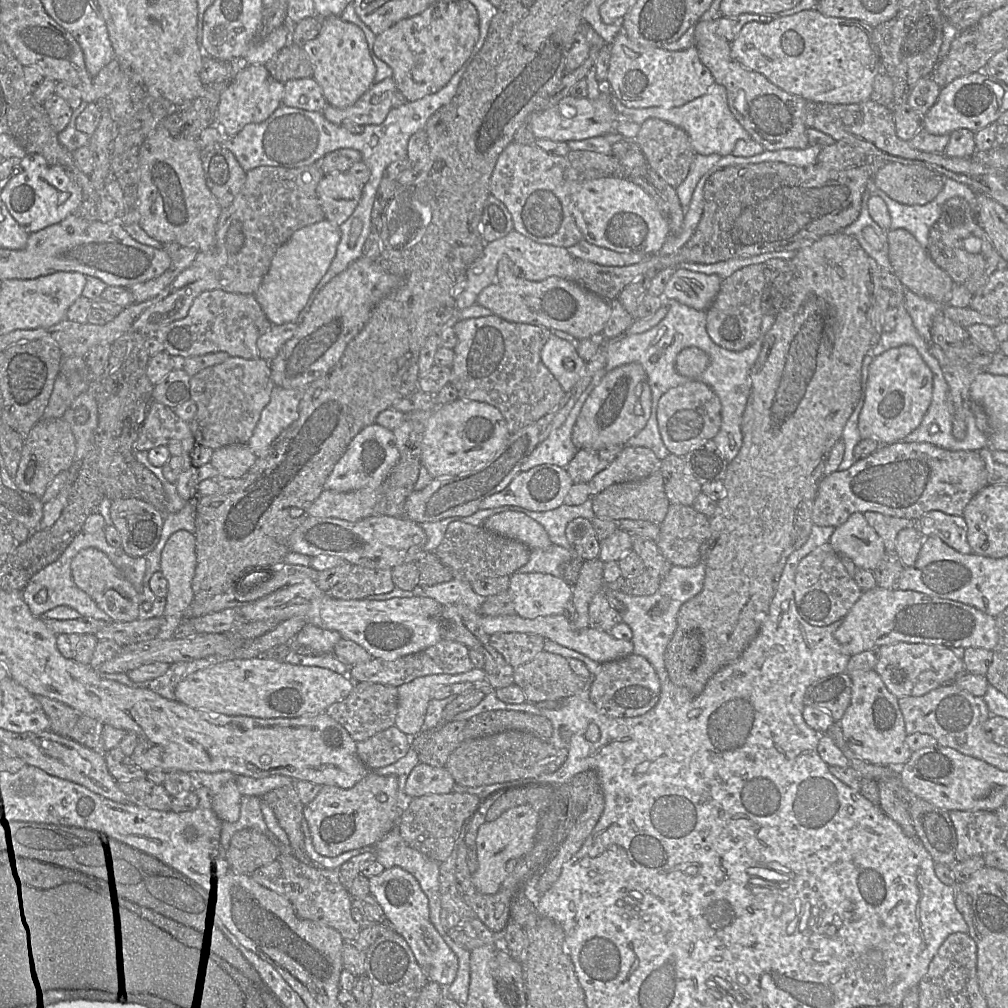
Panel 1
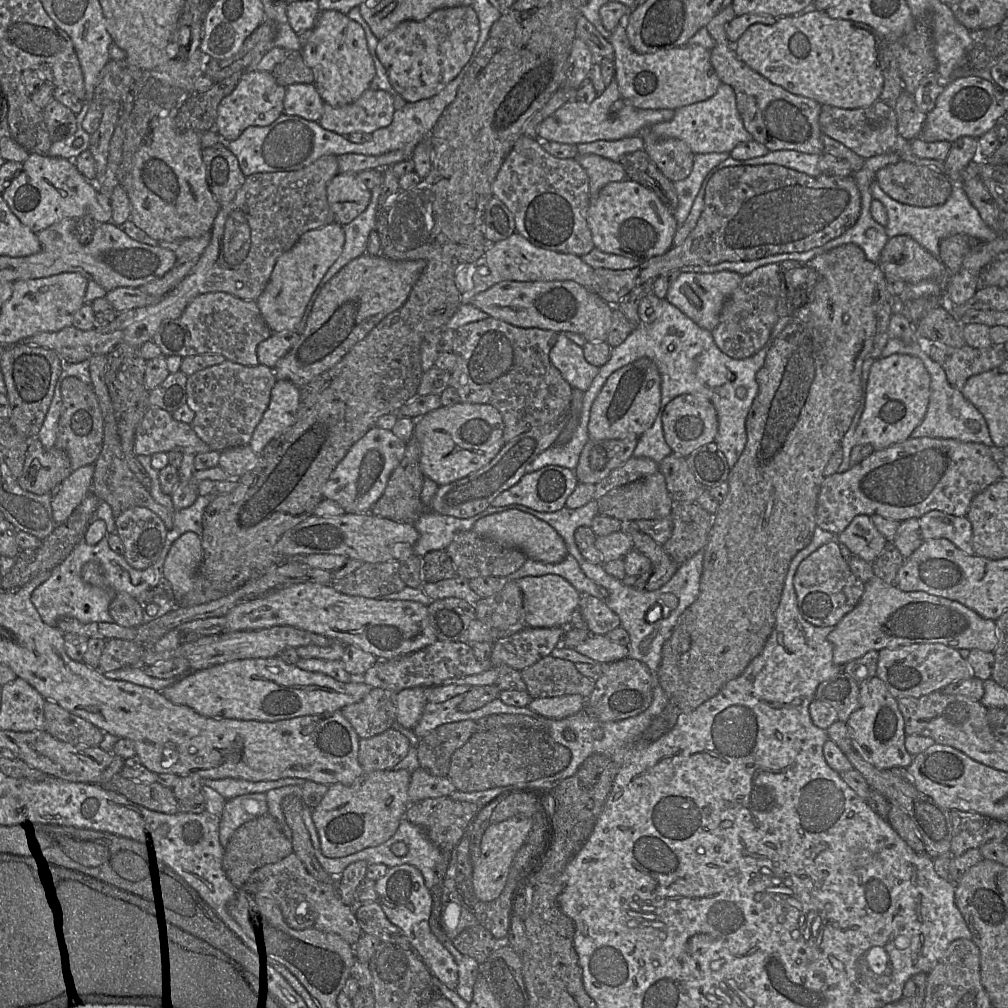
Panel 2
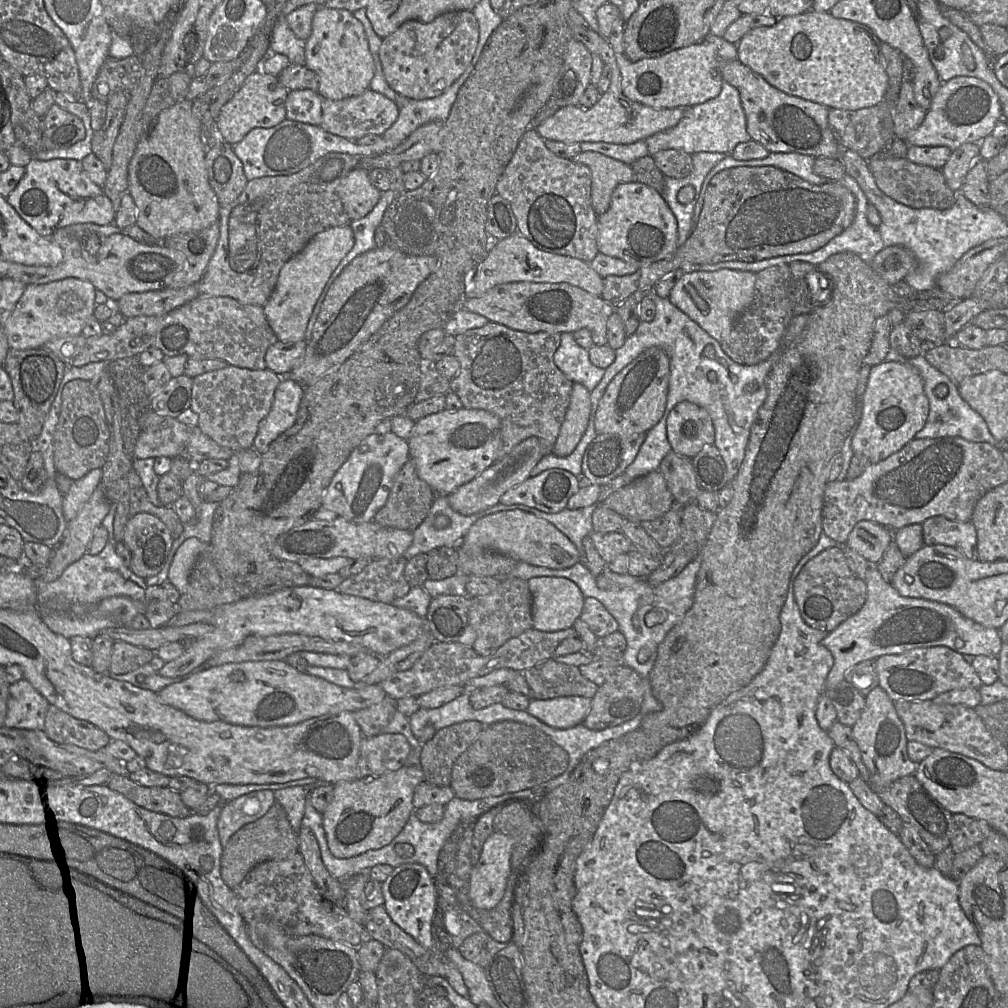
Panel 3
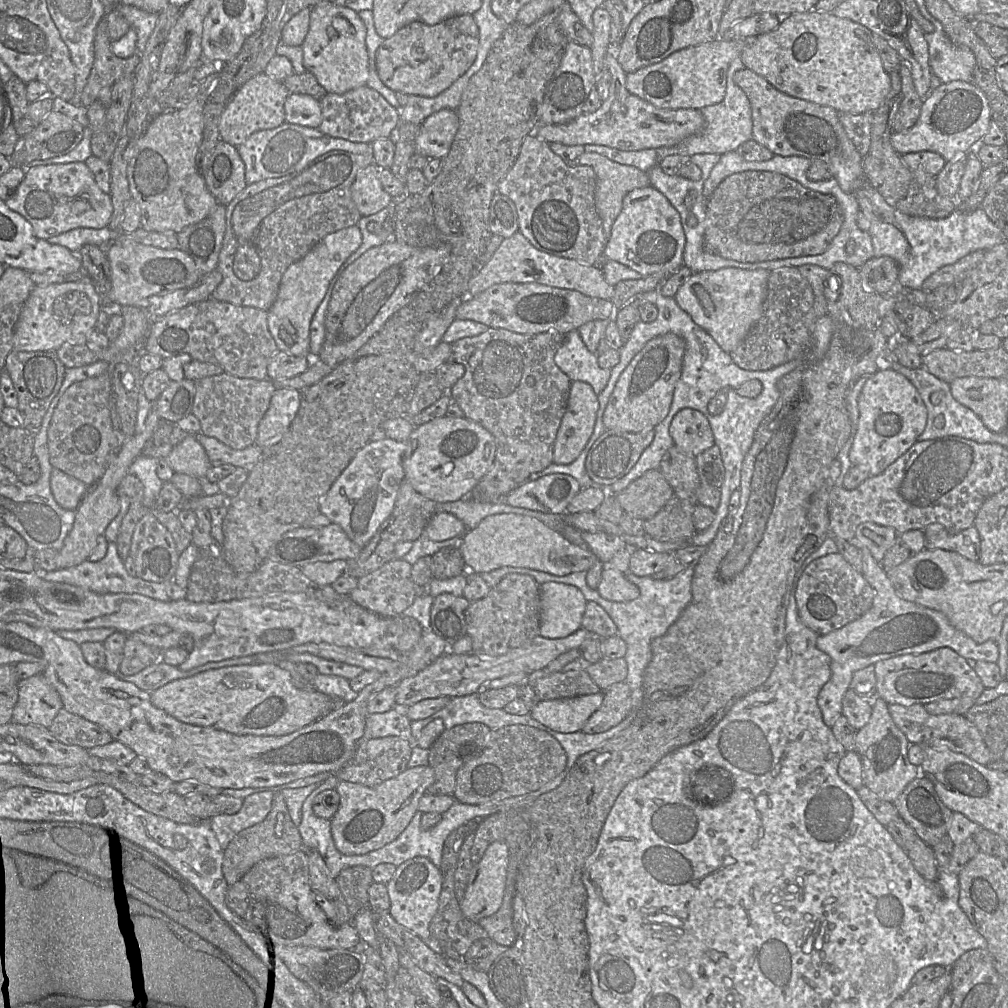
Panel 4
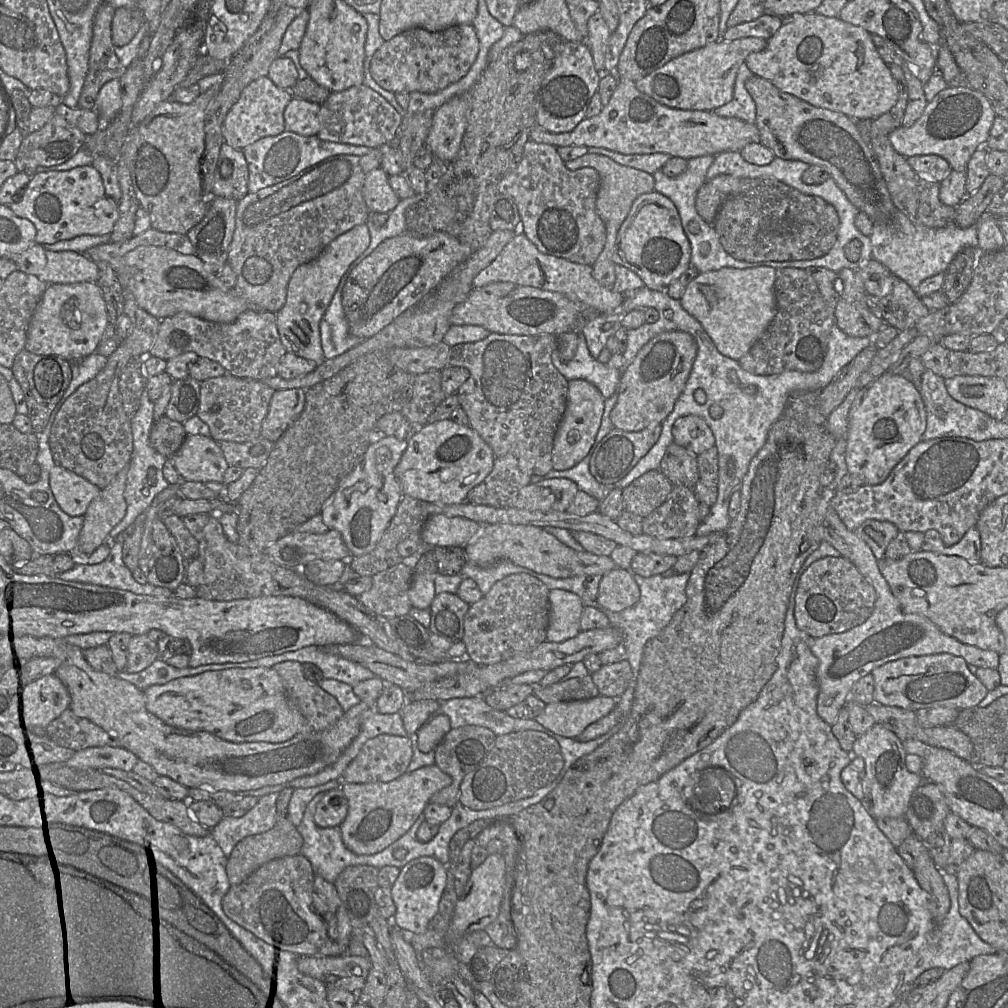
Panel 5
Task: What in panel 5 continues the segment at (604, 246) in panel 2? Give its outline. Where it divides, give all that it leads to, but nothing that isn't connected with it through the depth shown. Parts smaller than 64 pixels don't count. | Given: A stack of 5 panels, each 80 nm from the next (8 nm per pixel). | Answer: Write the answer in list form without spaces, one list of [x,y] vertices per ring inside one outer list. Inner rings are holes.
[[[655,190],[637,197],[618,231],[612,260],[636,273],[646,287],[666,291],[691,266],[691,245],[675,204]]]

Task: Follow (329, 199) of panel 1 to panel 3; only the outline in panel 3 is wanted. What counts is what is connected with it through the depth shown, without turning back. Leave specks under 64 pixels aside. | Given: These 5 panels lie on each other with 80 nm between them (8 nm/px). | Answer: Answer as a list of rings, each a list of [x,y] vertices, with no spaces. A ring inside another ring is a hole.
[[[356,167],[342,179],[337,194],[351,221],[355,221],[372,211],[382,192],[371,183],[368,170]]]

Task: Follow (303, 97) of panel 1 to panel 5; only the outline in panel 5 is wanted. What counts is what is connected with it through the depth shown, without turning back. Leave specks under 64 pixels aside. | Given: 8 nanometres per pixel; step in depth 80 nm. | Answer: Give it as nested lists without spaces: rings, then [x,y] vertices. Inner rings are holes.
[[[293,96],[284,110],[285,130],[303,136],[317,135],[320,108],[320,104]]]

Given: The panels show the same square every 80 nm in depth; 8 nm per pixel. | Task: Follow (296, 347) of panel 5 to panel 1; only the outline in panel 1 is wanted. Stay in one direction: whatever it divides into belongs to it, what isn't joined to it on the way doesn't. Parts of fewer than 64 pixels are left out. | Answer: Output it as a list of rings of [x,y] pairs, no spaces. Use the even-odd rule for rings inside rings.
[[[323,220],[295,231],[290,239],[278,248],[267,274],[254,294],[273,325],[296,321],[334,259],[340,238],[339,226]]]

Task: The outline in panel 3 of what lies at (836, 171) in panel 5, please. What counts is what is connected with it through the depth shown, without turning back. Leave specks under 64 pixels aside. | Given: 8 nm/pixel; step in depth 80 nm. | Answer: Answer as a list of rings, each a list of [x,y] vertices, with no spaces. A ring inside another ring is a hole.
[[[738,59],[720,60],[720,70],[723,80],[739,91],[747,132],[752,140],[760,143],[770,153],[800,153],[814,158],[838,158],[839,144],[829,126],[828,107],[775,88]]]

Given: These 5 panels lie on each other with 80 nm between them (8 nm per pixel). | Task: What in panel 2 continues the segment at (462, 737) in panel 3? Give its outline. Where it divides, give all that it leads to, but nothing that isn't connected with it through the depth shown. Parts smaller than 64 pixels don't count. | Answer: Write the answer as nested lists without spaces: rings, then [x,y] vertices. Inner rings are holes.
[[[473,720],[438,726],[419,741],[417,750],[420,767],[432,775],[447,777],[453,753],[475,732],[476,722]]]

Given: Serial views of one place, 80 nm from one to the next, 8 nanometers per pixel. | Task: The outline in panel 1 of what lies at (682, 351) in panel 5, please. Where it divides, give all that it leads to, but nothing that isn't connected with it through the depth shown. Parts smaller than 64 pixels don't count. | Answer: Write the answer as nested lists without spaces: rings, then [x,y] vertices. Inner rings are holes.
[[[638,363],[617,367],[607,373],[583,404],[572,430],[577,449],[603,449],[627,446],[651,415],[651,389],[644,368]]]

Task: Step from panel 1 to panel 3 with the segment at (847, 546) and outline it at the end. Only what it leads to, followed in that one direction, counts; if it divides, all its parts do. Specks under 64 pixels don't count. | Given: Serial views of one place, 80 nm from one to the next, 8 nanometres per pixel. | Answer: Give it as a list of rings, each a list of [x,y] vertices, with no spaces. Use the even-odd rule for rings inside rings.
[[[861,520],[853,527],[845,545],[876,565],[893,538],[894,534],[889,528],[869,520]]]

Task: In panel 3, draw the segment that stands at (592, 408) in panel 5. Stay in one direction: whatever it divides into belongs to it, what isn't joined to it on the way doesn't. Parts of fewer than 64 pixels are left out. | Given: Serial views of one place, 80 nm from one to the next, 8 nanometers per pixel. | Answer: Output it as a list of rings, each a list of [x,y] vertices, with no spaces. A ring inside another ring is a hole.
[[[573,383],[570,403],[552,453],[566,457],[574,451],[587,428],[590,412],[590,391],[580,383]]]

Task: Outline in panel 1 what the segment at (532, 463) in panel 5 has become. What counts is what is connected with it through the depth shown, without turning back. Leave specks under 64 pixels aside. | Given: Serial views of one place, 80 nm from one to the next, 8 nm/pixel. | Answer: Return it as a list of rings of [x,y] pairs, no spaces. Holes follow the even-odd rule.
[[[494,314],[455,320],[452,328],[457,343],[453,348],[454,361],[450,383],[457,390],[458,398],[484,402],[496,407],[505,418],[510,435],[552,412],[564,398],[565,391],[541,360],[541,350],[551,336],[549,329],[509,322]]]

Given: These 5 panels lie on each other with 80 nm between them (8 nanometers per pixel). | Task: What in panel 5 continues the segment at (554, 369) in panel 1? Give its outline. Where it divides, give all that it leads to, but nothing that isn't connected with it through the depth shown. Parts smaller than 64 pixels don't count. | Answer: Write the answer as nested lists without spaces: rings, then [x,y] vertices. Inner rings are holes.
[[[581,318],[574,330],[578,333],[578,345],[574,357],[563,362],[560,359],[558,349],[551,354],[551,360],[555,368],[568,380],[583,379],[593,384],[606,399],[617,393],[621,371],[611,367],[607,363],[601,363],[594,358],[587,347],[583,334],[580,332],[587,319]]]

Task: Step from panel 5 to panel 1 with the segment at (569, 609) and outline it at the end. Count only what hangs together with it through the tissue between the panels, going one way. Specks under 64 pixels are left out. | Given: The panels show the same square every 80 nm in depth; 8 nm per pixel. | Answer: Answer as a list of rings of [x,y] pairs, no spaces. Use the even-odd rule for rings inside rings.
[[[516,572],[509,577],[515,613],[523,618],[563,614],[566,604],[572,600],[572,586],[563,579],[545,573]]]

